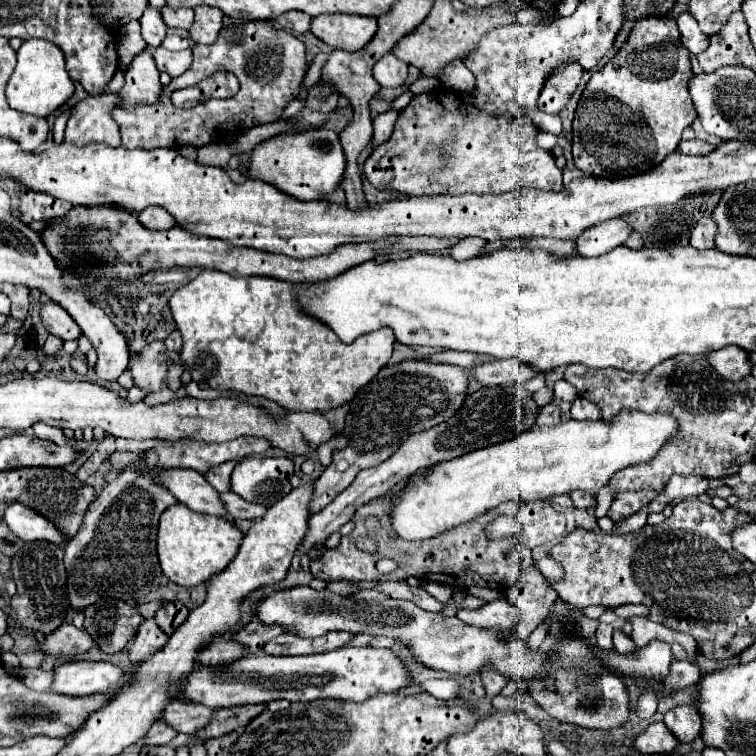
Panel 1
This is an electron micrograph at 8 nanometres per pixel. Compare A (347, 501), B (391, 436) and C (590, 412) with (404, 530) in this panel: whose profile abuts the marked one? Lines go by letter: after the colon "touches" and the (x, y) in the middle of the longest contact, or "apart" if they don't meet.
A: touches (467, 453)
B: apart
C: touches (585, 421)

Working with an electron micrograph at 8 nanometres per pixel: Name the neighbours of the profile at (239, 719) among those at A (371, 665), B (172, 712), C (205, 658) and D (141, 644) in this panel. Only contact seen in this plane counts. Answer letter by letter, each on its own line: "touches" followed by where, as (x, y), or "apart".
A: touches (241, 705)
B: touches (205, 725)
C: apart
D: apart

